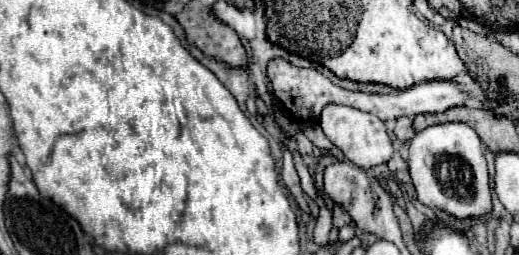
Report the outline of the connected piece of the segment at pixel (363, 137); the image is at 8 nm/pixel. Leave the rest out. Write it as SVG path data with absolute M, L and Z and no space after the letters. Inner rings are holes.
M329 103L321 111L319 125L321 125L325 137L335 147L339 147L349 161L353 161L361 169L369 169L369 167L375 167L379 163L387 163L393 155L393 143L391 143L391 137L387 135L385 123L371 113L365 113L365 111L359 111L355 107L347 107L347 105Z

